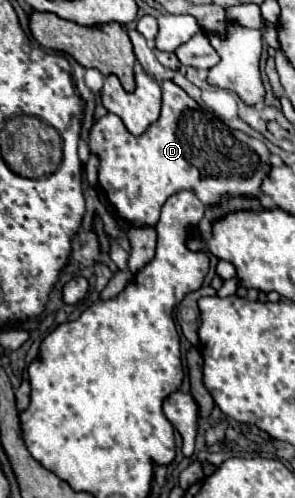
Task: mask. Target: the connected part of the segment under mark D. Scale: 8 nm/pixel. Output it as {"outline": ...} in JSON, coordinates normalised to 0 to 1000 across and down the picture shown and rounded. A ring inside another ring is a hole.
{"outline":[[[576,161],[542,165],[549,177],[549,225],[542,237],[508,249],[481,273],[447,273],[414,241],[386,229],[346,233],[305,265],[305,305],[332,313],[332,365],[359,386],[359,398],[393,418],[393,426],[434,442],[447,454],[529,454],[542,438],[549,410],[597,386],[644,382],[671,394],[692,414],[732,414],[759,398],[888,398],[888,361],[915,349],[915,305],[895,285],[834,273],[814,261],[780,261],[746,245],[712,221],[671,213],[610,173]]]}

